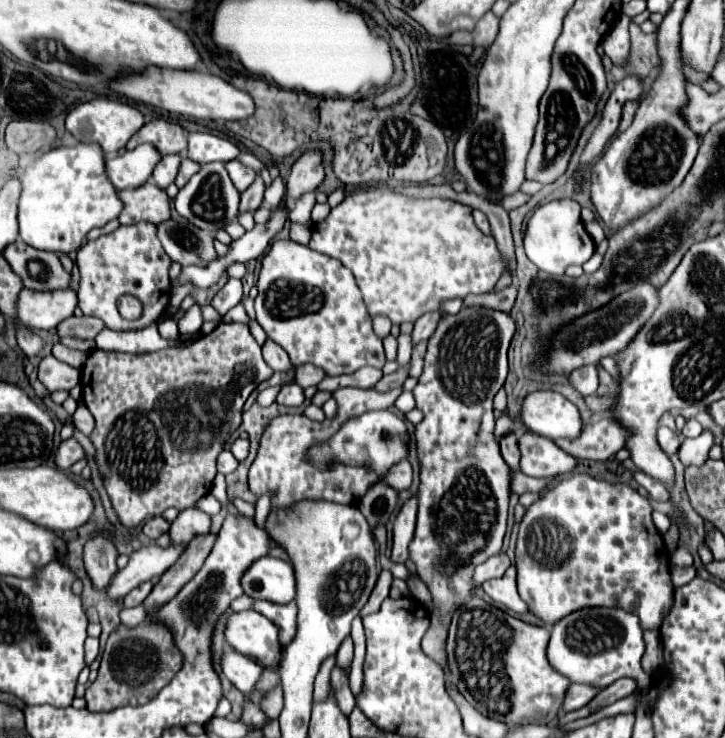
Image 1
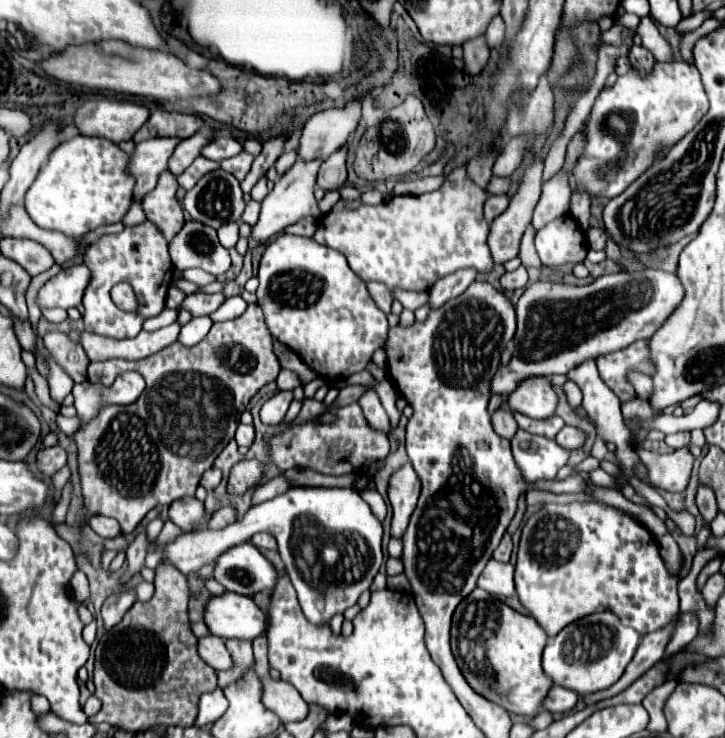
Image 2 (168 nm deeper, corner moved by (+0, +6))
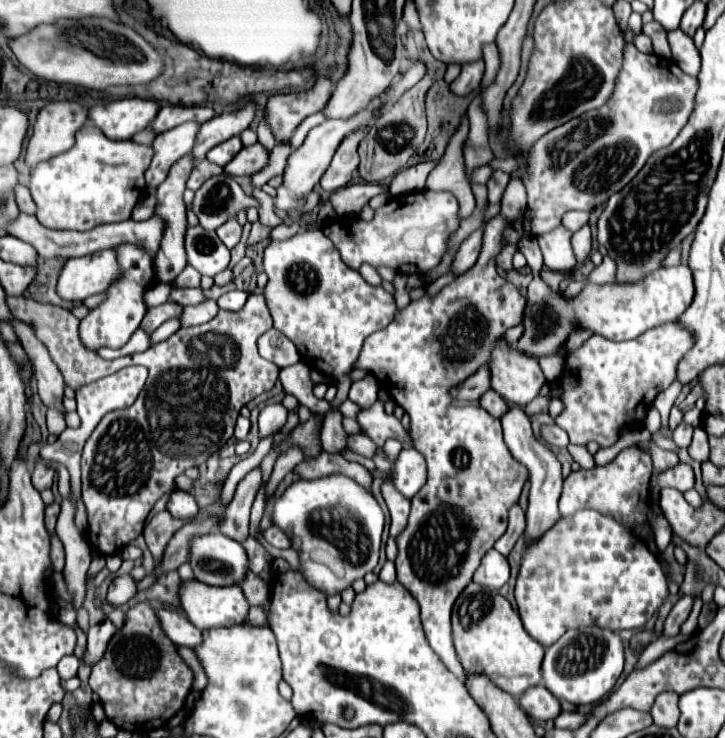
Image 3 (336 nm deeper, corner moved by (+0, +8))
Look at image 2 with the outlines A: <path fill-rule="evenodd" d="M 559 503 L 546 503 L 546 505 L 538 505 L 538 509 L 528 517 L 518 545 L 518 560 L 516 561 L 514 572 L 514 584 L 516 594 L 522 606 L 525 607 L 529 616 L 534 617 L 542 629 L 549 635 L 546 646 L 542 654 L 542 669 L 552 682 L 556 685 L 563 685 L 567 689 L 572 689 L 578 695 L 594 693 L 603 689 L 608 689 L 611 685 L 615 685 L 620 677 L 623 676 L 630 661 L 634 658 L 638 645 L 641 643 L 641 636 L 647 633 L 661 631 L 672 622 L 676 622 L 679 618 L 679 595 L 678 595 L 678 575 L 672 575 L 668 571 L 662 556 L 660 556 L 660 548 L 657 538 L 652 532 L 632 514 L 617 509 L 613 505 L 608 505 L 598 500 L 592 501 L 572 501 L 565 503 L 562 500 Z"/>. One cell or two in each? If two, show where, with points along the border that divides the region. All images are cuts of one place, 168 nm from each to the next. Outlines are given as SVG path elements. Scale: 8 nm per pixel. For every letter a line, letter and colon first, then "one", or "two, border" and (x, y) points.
A: two, border (640, 636), (613, 612), (604, 610), (581, 616), (566, 624), (556, 634), (549, 637)

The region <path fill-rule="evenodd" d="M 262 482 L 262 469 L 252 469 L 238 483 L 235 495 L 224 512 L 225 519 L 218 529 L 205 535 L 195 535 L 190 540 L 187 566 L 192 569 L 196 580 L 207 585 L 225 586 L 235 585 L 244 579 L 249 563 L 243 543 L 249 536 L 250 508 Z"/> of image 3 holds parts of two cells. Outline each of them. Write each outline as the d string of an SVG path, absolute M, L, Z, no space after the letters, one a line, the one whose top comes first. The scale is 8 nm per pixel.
M254 468L237 485L235 495L225 510L225 519L218 526L228 538L243 544L249 536L250 508L262 485L262 469Z
M219 529L205 535L195 535L190 540L187 566L192 569L196 580L212 586L240 583L246 576L246 571L249 570L243 544L228 538Z

